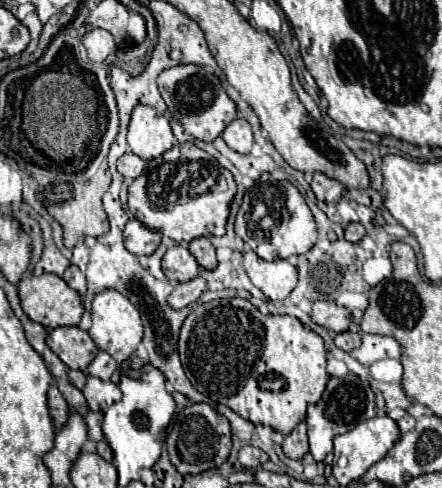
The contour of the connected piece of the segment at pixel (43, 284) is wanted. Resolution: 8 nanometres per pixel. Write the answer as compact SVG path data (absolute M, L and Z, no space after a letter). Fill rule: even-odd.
M41 274L41 276L25 276L17 284L21 308L23 312L33 320L47 328L59 328L59 326L77 326L83 314L83 304L77 292L73 292L67 282L57 274Z

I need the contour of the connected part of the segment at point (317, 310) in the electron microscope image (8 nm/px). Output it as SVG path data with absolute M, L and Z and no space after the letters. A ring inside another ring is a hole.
M315 300L313 302L313 310L311 310L311 320L321 324L321 326L325 326L327 330L345 332L345 330L349 330L351 314L349 314L347 308L341 308L335 302Z

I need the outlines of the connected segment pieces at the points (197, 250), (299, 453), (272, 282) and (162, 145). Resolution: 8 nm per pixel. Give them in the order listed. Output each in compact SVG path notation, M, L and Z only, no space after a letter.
M195 238L195 240L189 244L189 252L195 256L195 260L199 262L201 268L213 270L213 268L217 266L215 246L209 242L209 238Z
M305 422L297 424L297 428L285 436L285 442L283 442L283 452L289 456L289 458L295 458L295 460L301 460L307 452L309 452L309 442L307 442L307 426Z
M253 250L243 254L243 266L249 280L269 298L285 300L297 286L297 268L287 260L263 260Z
M139 104L131 114L127 142L131 152L139 158L155 160L173 148L175 136L163 114L157 114L151 106Z

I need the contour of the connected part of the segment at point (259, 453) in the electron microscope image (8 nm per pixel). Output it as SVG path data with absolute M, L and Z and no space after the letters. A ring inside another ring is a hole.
M243 446L239 452L239 462L249 470L261 468L267 460L269 460L269 456L261 448L255 448L255 446Z

